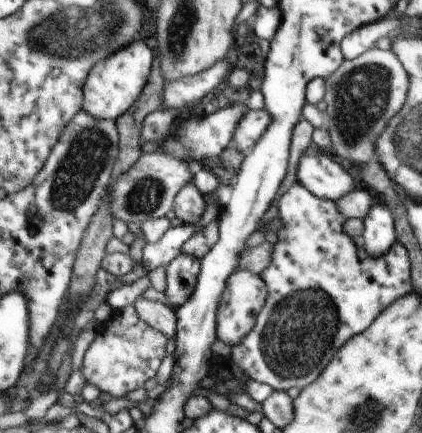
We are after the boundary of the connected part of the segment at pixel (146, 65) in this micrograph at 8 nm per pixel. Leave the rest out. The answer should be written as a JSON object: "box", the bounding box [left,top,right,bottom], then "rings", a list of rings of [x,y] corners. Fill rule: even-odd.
{"box":[82,37,155,120],"rings":[[[138,37],[131,44],[113,52],[110,57],[93,64],[93,68],[89,70],[85,79],[82,109],[99,120],[116,120],[123,113],[129,112],[133,108],[134,102],[141,96],[143,86],[147,84],[147,78],[149,78],[151,66],[153,66],[153,58],[155,58],[155,54]]]}

